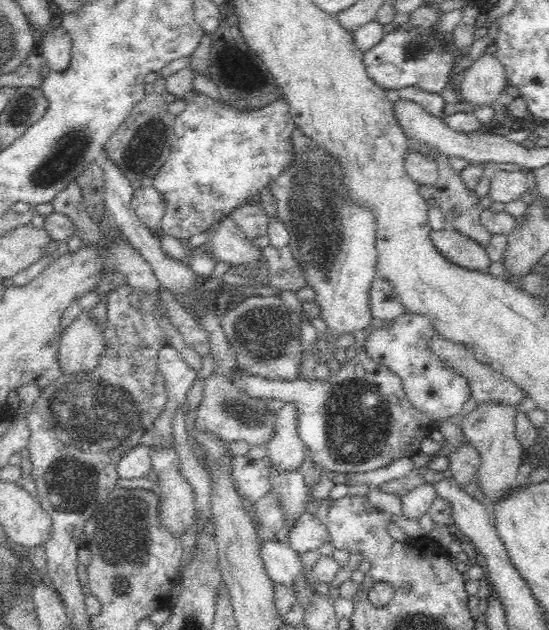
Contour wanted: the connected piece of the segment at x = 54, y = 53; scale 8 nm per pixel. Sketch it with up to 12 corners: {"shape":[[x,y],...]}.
{"shape":[[60,18],[42,36],[38,52],[52,72],[72,60],[72,40]]}

